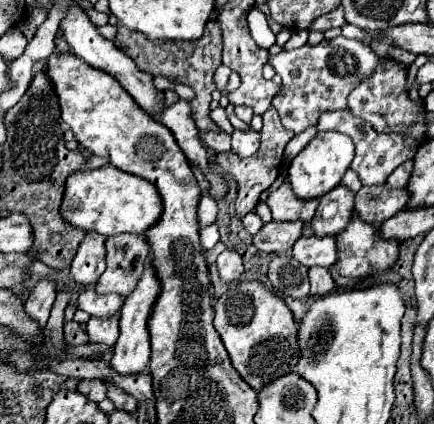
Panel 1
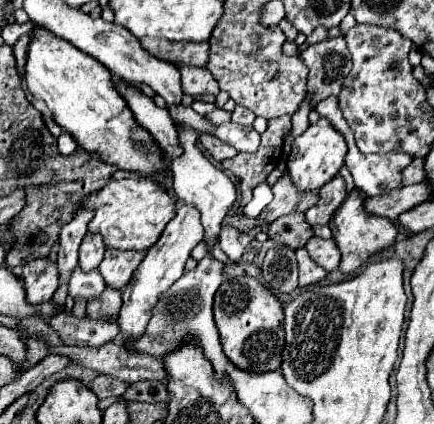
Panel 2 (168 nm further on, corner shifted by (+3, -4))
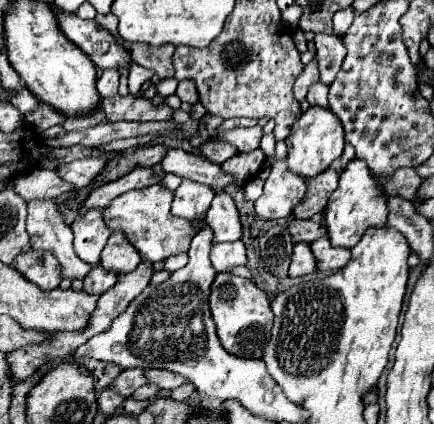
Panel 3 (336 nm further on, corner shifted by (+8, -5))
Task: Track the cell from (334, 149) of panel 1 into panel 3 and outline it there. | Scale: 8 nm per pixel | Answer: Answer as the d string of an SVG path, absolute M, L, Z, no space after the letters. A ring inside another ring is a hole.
M312 105L292 125L292 131L290 131L288 139L286 139L288 167L292 167L292 171L296 171L296 175L302 175L304 179L314 177L314 175L326 171L332 165L332 161L342 155L344 143L346 141L344 141L344 129L342 129L340 119L336 119L336 115L330 109Z

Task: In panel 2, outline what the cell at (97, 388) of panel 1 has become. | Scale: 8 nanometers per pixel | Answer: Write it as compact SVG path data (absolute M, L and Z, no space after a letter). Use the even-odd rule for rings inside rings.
M97 376L97 378L89 384L89 390L95 392L99 400L103 400L103 398L113 398L113 396L121 398L123 392L125 392L125 388L127 388L127 382L121 382L121 380L117 380L117 378L109 378L109 376Z

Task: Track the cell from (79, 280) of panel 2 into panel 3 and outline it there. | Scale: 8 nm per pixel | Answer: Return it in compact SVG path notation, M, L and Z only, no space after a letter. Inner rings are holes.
M32 199L28 201L28 235L30 235L30 243L32 249L44 249L44 251L52 251L62 265L62 275L70 277L70 279L84 279L88 275L88 271L92 269L88 263L84 263L74 247L72 247L72 229L70 225L66 225L64 221L64 213L62 207L58 205L56 199Z

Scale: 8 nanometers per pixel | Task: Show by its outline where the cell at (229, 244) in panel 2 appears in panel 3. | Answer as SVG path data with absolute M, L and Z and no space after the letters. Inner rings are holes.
M228 193L216 195L208 213L206 223L214 231L214 241L238 241L242 237L242 223L240 213L234 205L234 199Z

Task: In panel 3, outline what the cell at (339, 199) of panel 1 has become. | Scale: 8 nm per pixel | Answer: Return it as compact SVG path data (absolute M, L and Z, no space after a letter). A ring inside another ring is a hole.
M330 167L328 171L322 171L316 177L306 179L308 191L302 199L302 203L298 203L292 209L292 215L296 219L310 219L316 213L322 213L328 201L328 195L332 195L332 191L336 191L338 187L338 173Z

